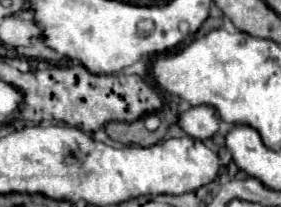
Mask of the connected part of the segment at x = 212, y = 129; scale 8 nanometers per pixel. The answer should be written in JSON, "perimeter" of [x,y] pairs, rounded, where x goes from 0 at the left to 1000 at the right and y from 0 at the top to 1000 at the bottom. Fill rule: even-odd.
{"perimeter":[[[712,507],[712,517],[683,517],[683,527],[662,536],[662,546],[641,546],[633,604],[641,604],[669,652],[733,681],[733,671],[747,671],[747,662],[776,633],[783,565],[776,565],[776,546],[762,546],[762,527]]]}

